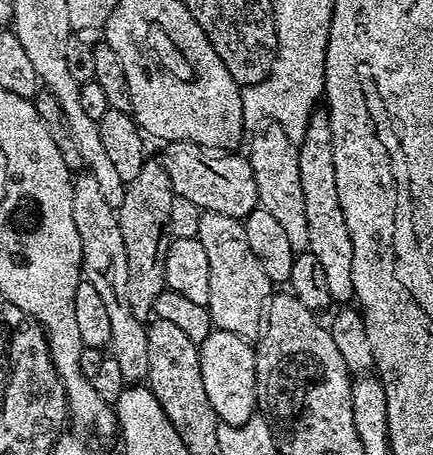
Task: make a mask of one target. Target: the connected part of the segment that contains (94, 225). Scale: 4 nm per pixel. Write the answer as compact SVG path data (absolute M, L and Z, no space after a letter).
M79 173L73 179L73 184L72 220L76 224L76 232L80 232L82 278L92 284L92 288L96 288L108 312L108 321L112 324L109 357L116 360L126 383L145 383L148 372L148 336L143 321L132 316L132 308L128 305L128 256L124 256L124 236L120 236L118 215L104 200L96 180L90 174Z

